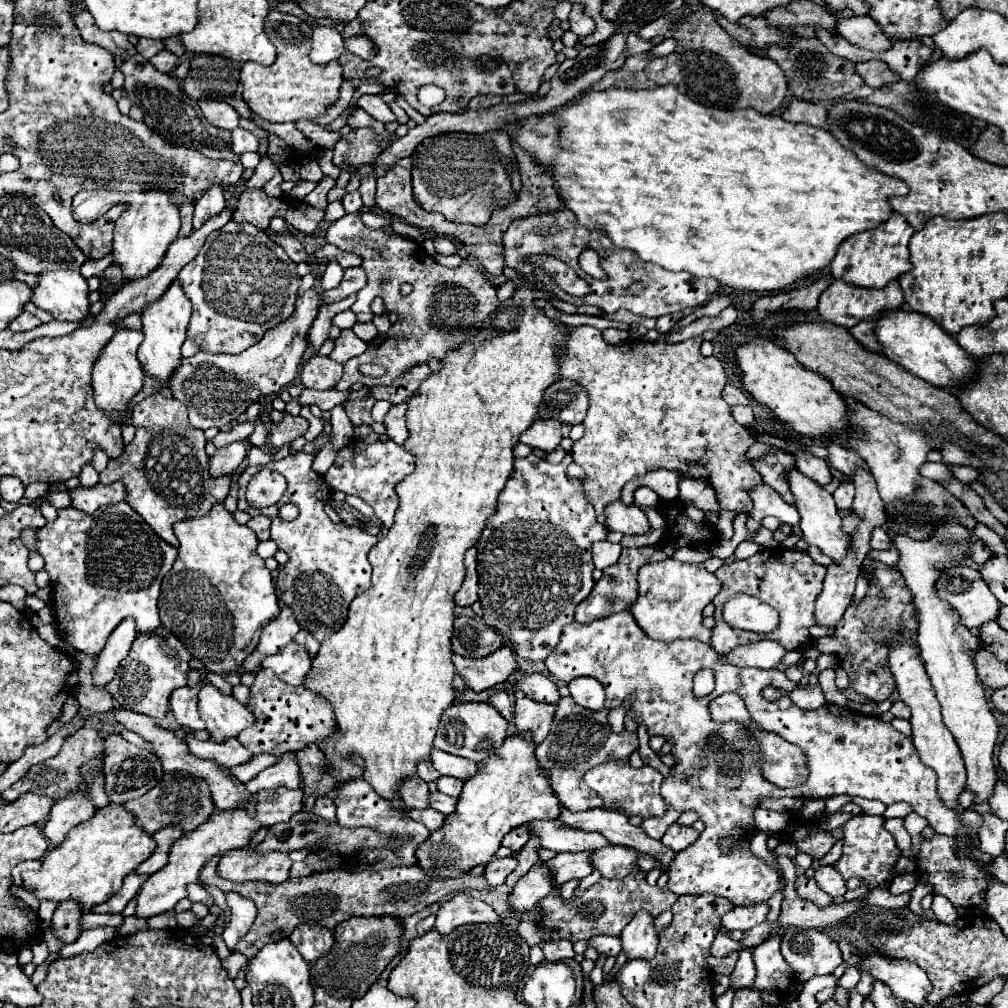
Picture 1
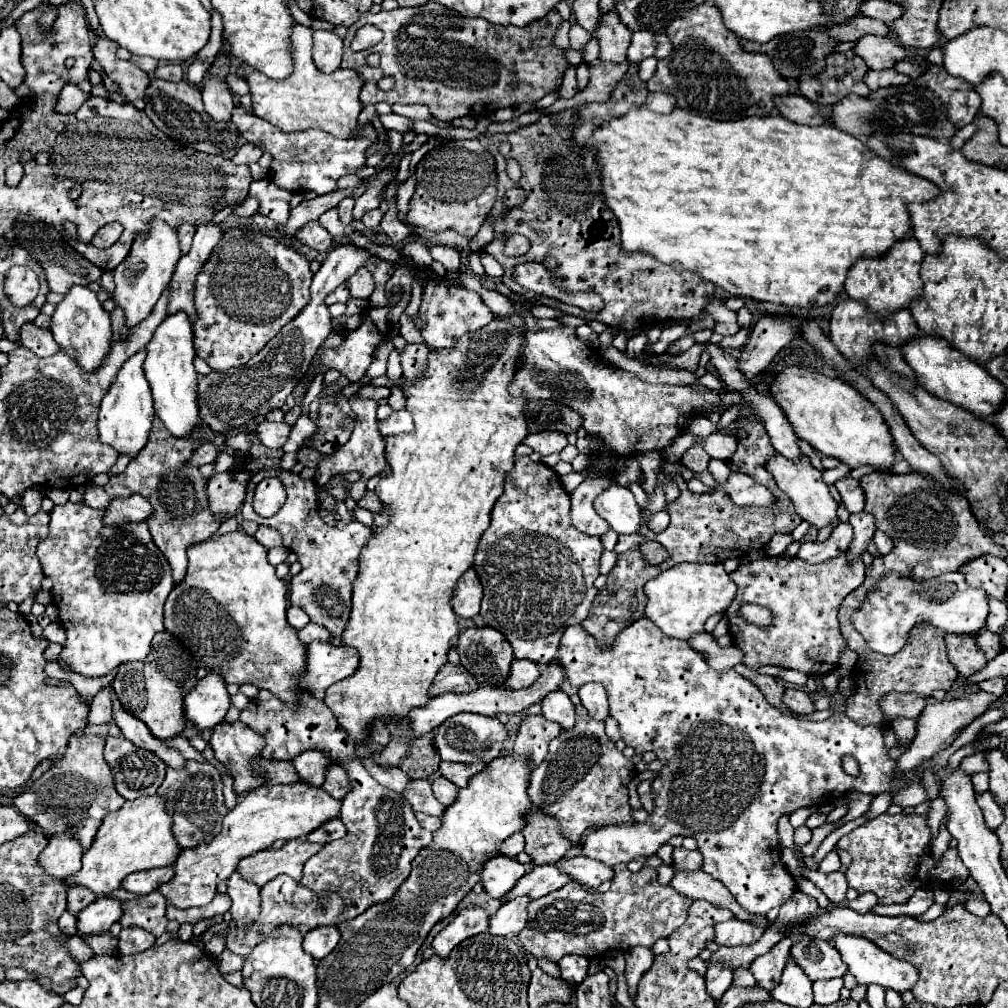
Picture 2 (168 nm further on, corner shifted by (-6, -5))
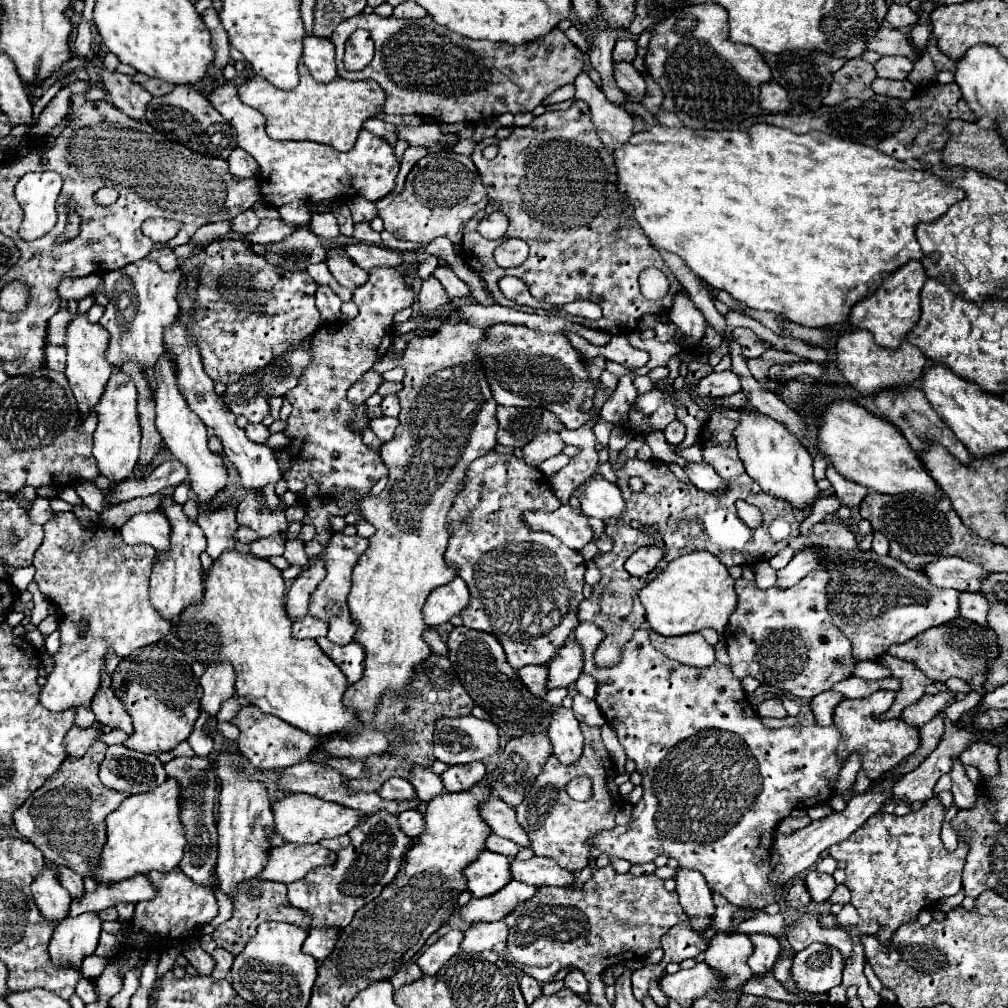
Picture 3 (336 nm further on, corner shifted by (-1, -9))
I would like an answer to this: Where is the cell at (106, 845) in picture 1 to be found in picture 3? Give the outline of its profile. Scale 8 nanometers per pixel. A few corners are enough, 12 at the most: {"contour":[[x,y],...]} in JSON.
{"contour":[[176,779],[106,817],[90,877],[172,871],[186,843]]}

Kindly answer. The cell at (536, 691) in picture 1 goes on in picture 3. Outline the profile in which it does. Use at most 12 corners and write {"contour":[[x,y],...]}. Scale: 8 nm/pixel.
{"contour":[[566,707],[554,709],[548,737],[562,763],[582,755],[580,725]]}

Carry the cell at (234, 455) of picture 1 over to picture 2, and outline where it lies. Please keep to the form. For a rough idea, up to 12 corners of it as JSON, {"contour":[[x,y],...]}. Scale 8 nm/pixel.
{"contour":[[225,471],[207,485],[209,509],[225,521],[241,509],[251,475]]}

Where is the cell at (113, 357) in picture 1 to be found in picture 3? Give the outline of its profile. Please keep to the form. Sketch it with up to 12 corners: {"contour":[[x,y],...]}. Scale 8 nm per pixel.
{"contour":[[114,371],[96,405],[92,455],[112,483],[140,455],[138,391]]}

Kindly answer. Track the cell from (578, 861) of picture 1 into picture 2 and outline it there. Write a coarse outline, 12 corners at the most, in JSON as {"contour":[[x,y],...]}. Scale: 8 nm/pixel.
{"contour":[[553,865],[533,867],[501,901],[539,899],[573,879]]}

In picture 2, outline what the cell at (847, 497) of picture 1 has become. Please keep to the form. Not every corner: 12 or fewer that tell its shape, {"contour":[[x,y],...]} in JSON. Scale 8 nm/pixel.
{"contour":[[843,477],[835,483],[849,513],[865,507],[865,493],[857,479]]}

